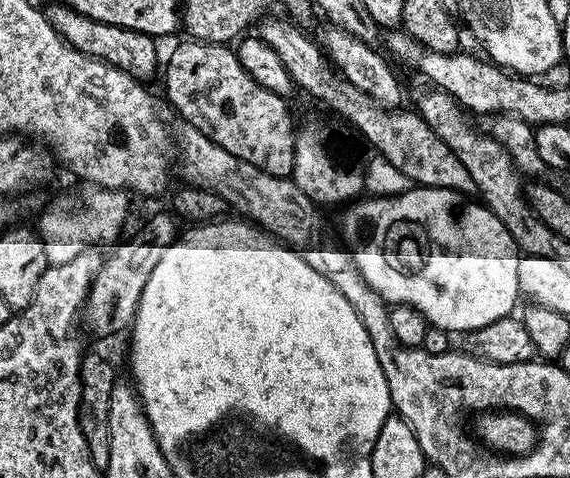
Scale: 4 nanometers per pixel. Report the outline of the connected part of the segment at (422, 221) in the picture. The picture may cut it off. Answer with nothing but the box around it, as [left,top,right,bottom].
[339,187,522,335]

